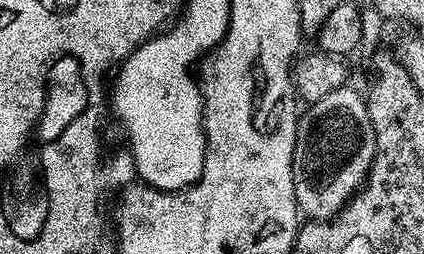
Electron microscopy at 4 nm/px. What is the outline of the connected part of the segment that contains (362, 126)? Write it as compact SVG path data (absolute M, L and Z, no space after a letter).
M344 85L310 104L299 116L293 149L293 189L308 220L333 219L363 188L375 156L375 134L364 96Z

